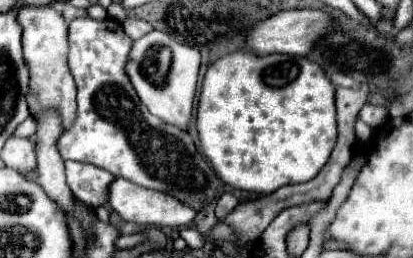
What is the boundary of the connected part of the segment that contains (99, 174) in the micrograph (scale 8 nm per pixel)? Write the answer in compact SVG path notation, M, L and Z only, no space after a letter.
M65 162L65 174L67 174L67 184L73 192L73 196L81 202L87 202L89 206L97 208L107 204L105 200L105 188L113 176L97 166L83 164L83 162Z

